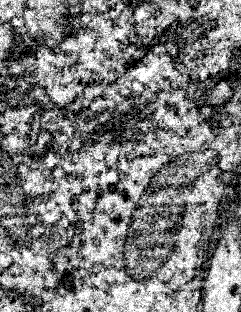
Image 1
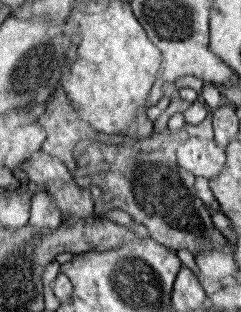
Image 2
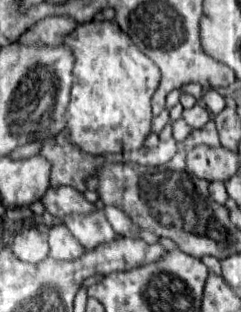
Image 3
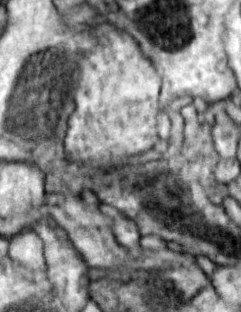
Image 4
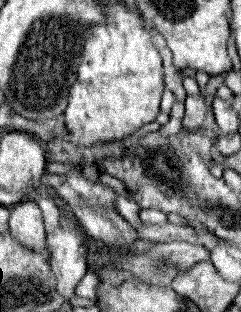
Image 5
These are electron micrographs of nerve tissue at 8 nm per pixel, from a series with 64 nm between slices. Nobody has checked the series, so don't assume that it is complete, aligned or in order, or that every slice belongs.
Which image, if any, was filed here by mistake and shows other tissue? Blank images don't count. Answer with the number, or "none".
1

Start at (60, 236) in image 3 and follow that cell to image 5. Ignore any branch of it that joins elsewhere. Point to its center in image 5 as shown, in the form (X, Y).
(67, 254)

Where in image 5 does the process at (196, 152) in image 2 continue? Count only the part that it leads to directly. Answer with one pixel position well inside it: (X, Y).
(228, 145)

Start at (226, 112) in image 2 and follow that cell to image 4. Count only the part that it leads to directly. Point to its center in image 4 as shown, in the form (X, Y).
(225, 139)

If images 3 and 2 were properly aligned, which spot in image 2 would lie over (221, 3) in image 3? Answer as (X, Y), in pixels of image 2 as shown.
(236, 4)

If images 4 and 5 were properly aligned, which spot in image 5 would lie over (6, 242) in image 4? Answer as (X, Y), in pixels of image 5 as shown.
(6, 211)

